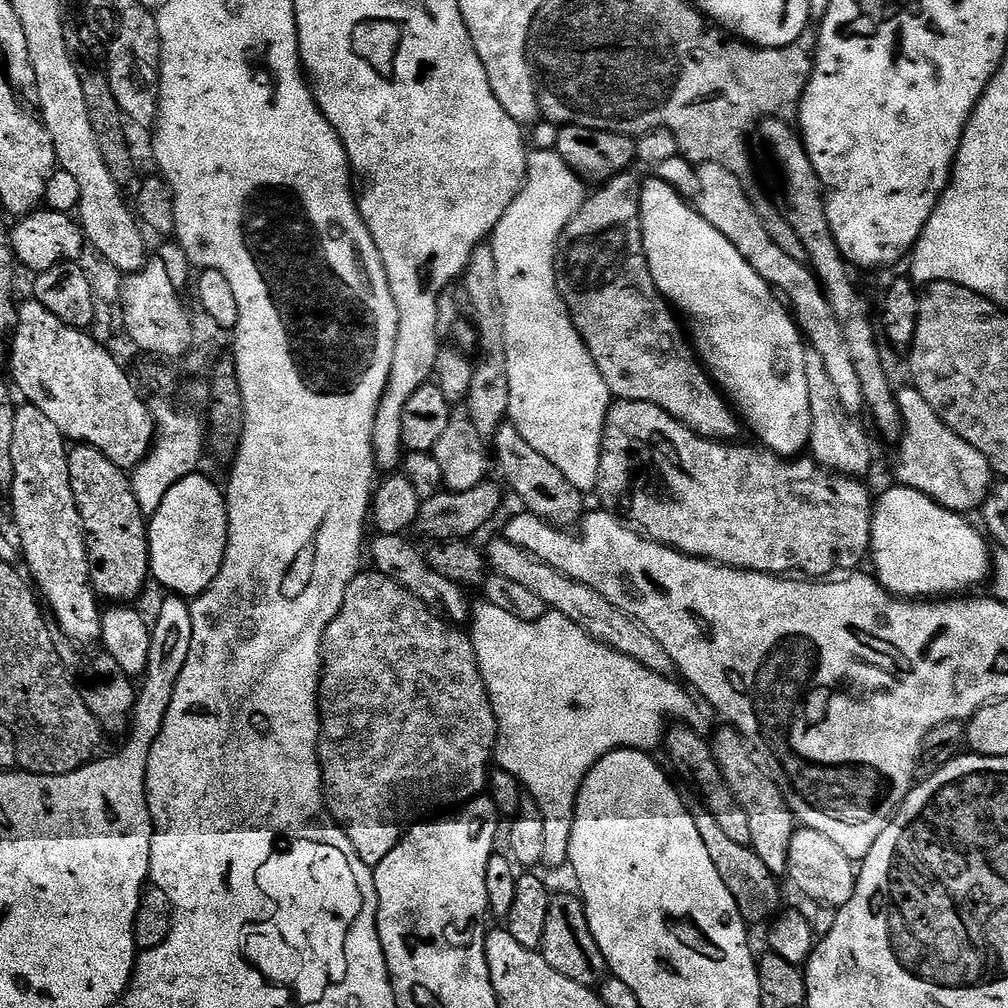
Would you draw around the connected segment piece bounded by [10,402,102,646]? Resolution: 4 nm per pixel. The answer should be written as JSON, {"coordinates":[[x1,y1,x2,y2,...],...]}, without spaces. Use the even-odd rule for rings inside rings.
{"coordinates":[[24,402,17,407,14,414,14,446,12,447,14,478,10,491,12,491,12,520,16,523,15,535,18,537,18,548,22,553,22,560,28,563,27,575,34,581,50,616,52,611,51,619,54,624,56,619,55,627,57,629,60,627,59,631,77,646,92,643,95,645,100,639,102,604,92,588,84,529,80,526,78,506,74,502,74,490,70,486,69,451,66,438,58,430,58,426,54,426,54,422,50,422,50,418,46,418,46,414,38,410,38,406]]}

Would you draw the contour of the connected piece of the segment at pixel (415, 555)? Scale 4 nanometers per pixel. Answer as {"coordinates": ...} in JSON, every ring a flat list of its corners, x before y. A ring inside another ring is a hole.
{"coordinates":[[383,534,373,535,373,540,370,540,370,552,372,548,372,560,374,563,375,571,381,572,386,578,390,578,394,582,398,582,406,590,410,590,415,596,420,599,426,607,432,609,437,614,443,614,451,623,457,626,464,626,470,620,470,603,466,597,465,589,460,585,450,582,450,578,442,578,442,574,438,574,438,570,434,570,428,565,425,553,419,552,414,545,407,539,409,538,404,534,397,534,394,536,386,536]]}

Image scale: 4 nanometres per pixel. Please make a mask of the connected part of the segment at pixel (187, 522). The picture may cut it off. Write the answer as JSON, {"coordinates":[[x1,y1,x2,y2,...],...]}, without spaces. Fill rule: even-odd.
{"coordinates":[[193,474,182,478,174,486,170,486,166,498,162,498,162,506,148,520,148,567,153,581,157,580,168,594,185,598,201,596,218,578,228,555,228,501,225,493,212,480,201,474]]}

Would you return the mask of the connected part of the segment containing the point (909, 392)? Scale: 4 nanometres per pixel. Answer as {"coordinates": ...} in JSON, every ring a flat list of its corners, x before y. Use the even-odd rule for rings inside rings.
{"coordinates":[[901,387,896,393,896,401,904,419,904,434,898,441,900,449,896,452,895,483,926,494,931,500,950,509,951,512,972,514,968,512,974,511,975,508,976,511,983,509,984,502,994,487,994,473,990,462,986,462,986,458,982,454,978,454,978,450,974,450,974,446,970,446,970,442,966,442,961,436,954,434,954,430,950,430,950,426,946,426,946,422,942,422,942,418,932,409,930,402,926,402,926,398,922,398,922,394,917,388,907,387,904,389]]}

